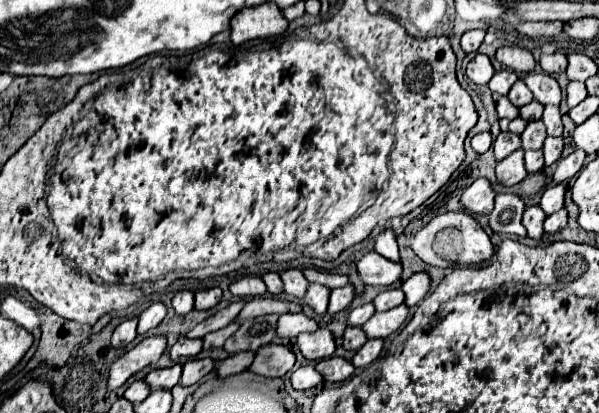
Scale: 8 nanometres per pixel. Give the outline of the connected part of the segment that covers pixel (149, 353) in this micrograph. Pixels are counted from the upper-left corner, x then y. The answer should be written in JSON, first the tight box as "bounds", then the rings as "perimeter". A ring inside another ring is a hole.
{"bounds":[107,336,167,392],"perimeter":[[[153,336],[153,338],[145,338],[135,348],[131,348],[125,356],[117,358],[109,368],[109,380],[107,380],[109,392],[121,388],[131,376],[141,372],[149,364],[157,362],[165,346],[167,346],[167,340],[163,336]]]}

